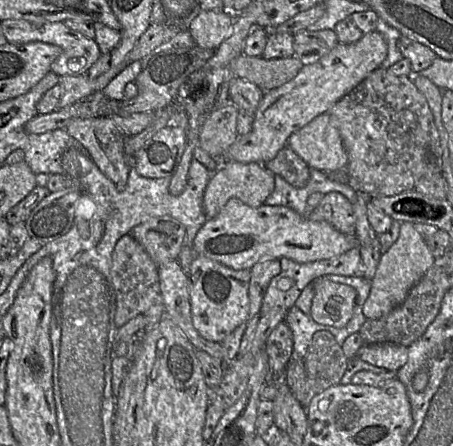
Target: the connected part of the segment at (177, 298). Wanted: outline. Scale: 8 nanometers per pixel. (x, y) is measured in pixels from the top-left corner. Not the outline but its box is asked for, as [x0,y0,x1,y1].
[158,261,225,361]

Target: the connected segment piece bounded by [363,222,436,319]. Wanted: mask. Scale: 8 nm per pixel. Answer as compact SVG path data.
M401 222L398 239L381 255L376 273L371 280L370 293L363 305L366 319L381 318L400 305L410 289L433 265L435 259L426 240L419 235L413 223Z

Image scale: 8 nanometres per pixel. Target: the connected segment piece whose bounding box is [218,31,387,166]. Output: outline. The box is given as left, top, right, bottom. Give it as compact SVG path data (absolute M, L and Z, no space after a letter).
M379 31L371 32L353 44L338 43L320 61L306 65L290 82L267 92L254 113L249 134L239 137L218 159L219 166L226 161L259 163L272 160L287 146L289 137L352 91L371 72L381 67L387 57L387 44Z

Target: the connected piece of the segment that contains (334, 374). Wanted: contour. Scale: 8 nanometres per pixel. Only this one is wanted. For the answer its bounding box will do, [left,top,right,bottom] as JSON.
[301,330,349,409]

